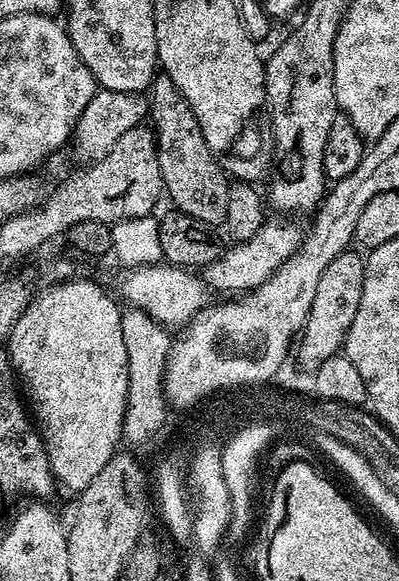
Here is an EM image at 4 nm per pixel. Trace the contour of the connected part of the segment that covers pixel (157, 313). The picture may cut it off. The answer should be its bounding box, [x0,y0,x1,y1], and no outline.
[121,263,208,331]

